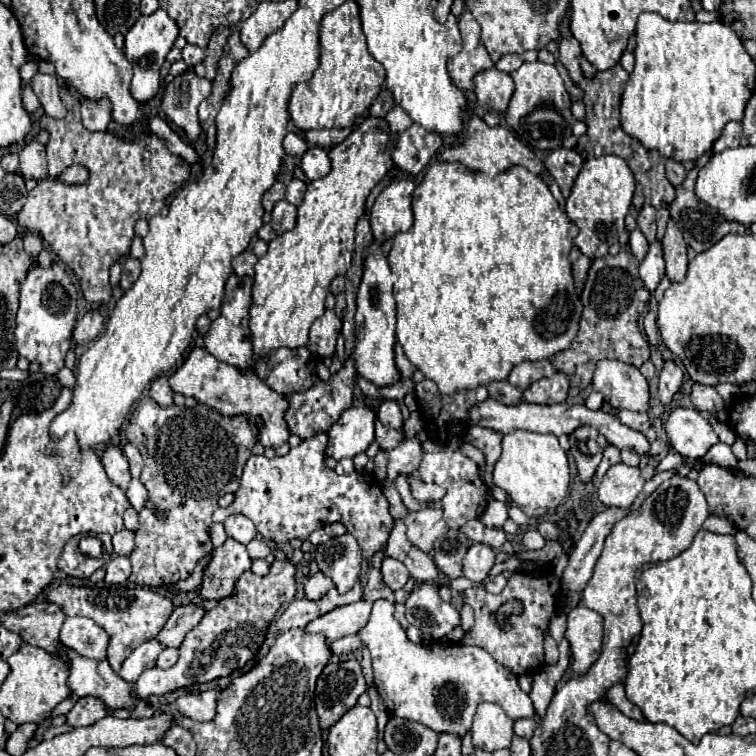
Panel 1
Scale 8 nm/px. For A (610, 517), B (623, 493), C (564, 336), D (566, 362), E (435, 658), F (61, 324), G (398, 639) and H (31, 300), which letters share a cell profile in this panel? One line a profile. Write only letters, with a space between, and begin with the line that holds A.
A
B
C
D
E G
F H

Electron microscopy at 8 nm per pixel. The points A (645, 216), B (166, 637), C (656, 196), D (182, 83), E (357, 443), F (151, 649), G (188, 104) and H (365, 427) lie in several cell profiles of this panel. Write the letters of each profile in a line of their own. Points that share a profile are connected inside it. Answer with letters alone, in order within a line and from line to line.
A
B
C
D G
E H
F

